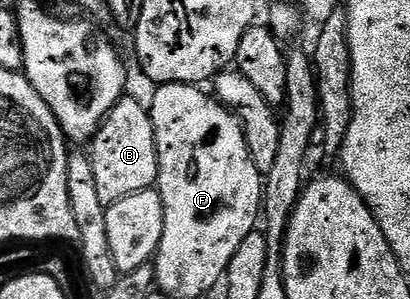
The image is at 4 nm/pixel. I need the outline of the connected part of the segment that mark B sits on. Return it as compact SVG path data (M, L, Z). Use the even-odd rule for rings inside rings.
M130 95L123 96L94 134L93 145L94 150L89 150L88 156L94 168L97 194L104 206L109 207L128 195L155 188L158 180L158 148L150 111L143 102L141 105L133 101Z

